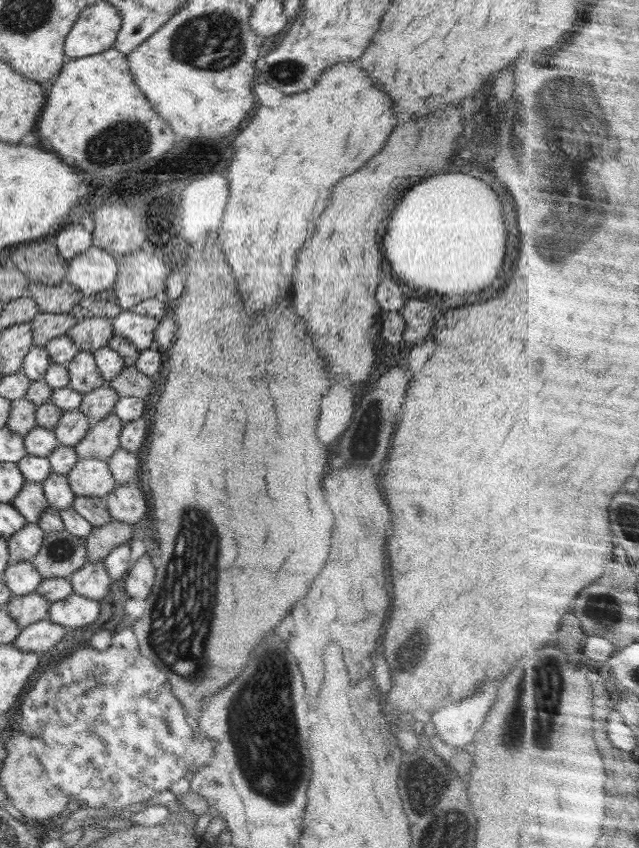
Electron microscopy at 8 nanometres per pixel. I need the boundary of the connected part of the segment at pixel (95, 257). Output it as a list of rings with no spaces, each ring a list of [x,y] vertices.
[[[92,245],[68,263],[66,281],[84,295],[113,289],[119,266],[117,260],[103,248]]]

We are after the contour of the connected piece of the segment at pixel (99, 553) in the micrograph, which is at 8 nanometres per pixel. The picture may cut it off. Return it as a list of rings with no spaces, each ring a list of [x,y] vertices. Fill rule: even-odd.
[[[110,520],[104,526],[92,528],[90,535],[86,537],[88,561],[90,563],[103,561],[114,548],[128,543],[132,533],[132,525],[114,520]]]

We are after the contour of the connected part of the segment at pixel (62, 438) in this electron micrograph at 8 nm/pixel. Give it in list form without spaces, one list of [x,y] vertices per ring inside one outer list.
[[[79,408],[63,413],[52,430],[59,445],[75,447],[88,432],[93,422]]]

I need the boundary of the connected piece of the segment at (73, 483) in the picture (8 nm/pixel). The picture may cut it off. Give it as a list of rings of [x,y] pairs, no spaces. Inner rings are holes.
[[[96,458],[79,459],[66,477],[75,496],[106,498],[118,485],[107,461]]]

